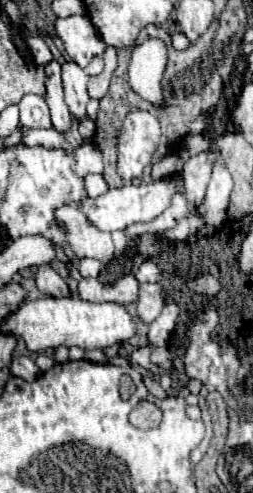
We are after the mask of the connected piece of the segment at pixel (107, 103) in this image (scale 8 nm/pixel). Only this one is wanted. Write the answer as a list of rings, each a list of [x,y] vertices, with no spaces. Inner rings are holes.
[[[123,47],[119,49],[119,65],[113,73],[113,79],[111,79],[111,87],[109,87],[109,93],[99,101],[101,107],[99,107],[99,113],[97,113],[97,133],[95,133],[95,143],[97,147],[101,149],[101,153],[105,155],[105,181],[109,183],[109,187],[121,187],[125,185],[125,181],[117,175],[117,141],[119,141],[119,131],[123,127],[123,121],[125,121],[125,115],[133,109],[143,109],[143,111],[151,111],[155,107],[151,107],[151,103],[147,103],[145,99],[139,99],[139,95],[135,95],[135,91],[129,87],[127,83],[127,67],[129,67],[129,59],[131,59],[131,47]]]

